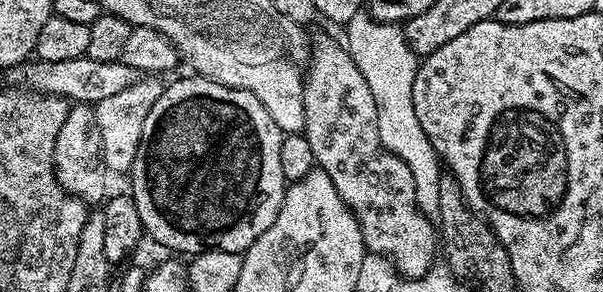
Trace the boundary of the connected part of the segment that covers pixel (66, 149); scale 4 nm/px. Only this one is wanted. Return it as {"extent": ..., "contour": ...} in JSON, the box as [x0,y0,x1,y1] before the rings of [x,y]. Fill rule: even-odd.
{"extent":[52,105,110,204],"contour":[[[69,105],[66,121],[62,123],[62,129],[58,131],[58,136],[54,140],[52,171],[55,172],[58,184],[64,189],[65,194],[71,194],[85,204],[93,204],[92,202],[100,204],[105,201],[109,193],[110,171],[104,166],[98,136],[98,120],[91,105]]]}

